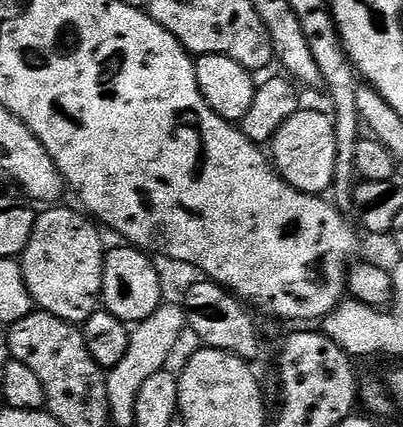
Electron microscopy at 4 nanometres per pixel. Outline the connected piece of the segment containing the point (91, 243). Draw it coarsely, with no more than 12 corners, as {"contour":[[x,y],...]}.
{"contour":[[85,213],[34,219],[20,255],[41,313],[81,324],[104,245]]}

